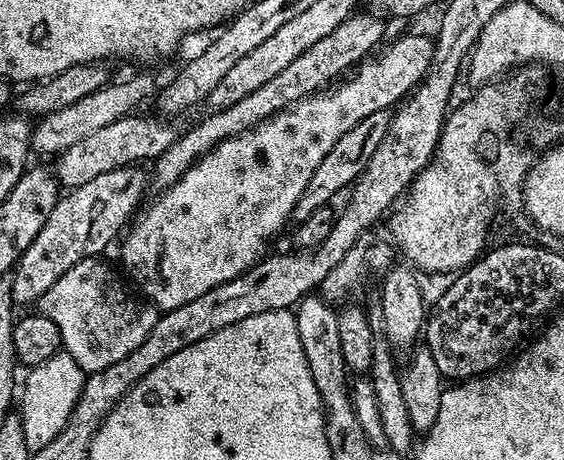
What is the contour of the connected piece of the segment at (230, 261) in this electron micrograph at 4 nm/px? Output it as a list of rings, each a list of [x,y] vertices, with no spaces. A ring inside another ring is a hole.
[[[430,35],[403,36],[396,44],[389,44],[382,49],[383,56],[364,59],[342,82],[274,112],[260,124],[254,124],[233,138],[220,140],[193,167],[185,170],[176,184],[162,189],[159,195],[163,196],[142,209],[143,217],[141,212],[122,237],[123,268],[127,271],[126,279],[135,283],[155,308],[163,312],[177,310],[177,306],[185,306],[185,302],[209,294],[209,290],[221,286],[221,282],[242,276],[259,263],[270,249],[267,247],[271,239],[289,224],[291,211],[309,178],[313,177],[313,172],[337,140],[369,114],[394,109],[415,91],[433,62],[434,39]]]

